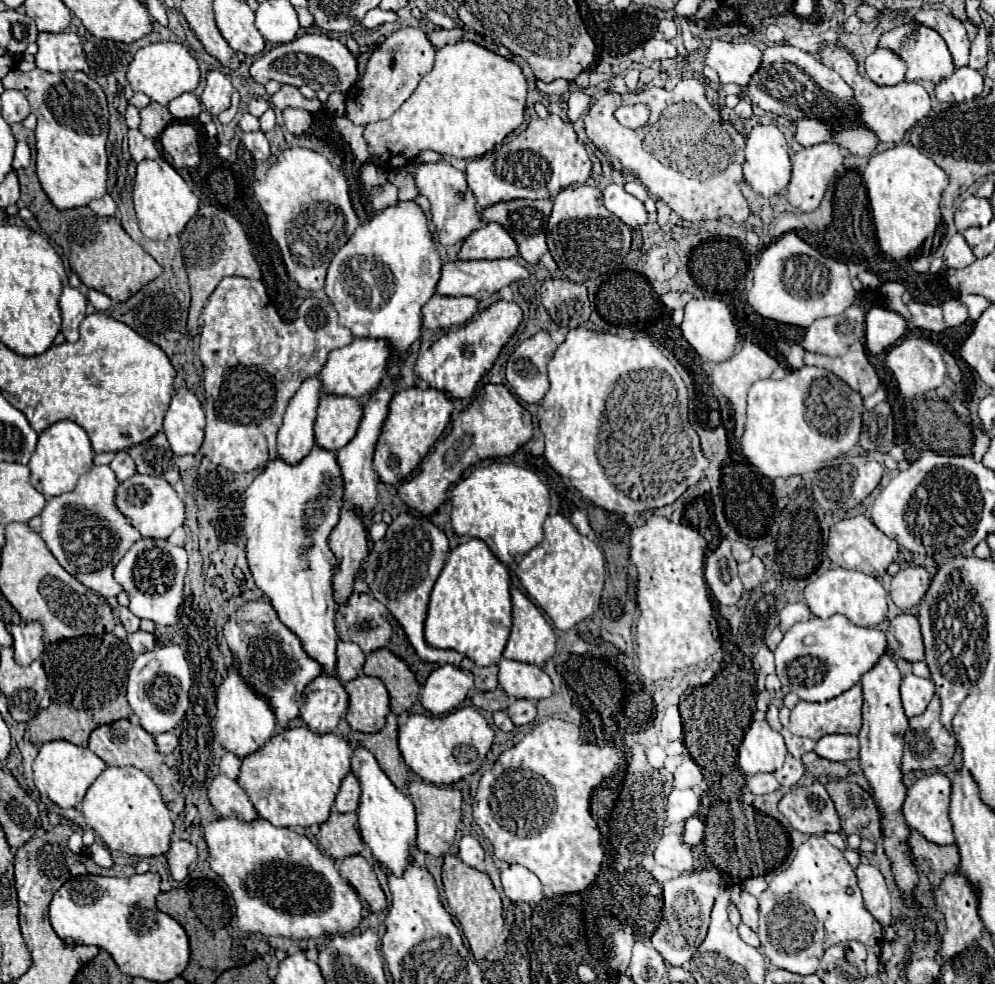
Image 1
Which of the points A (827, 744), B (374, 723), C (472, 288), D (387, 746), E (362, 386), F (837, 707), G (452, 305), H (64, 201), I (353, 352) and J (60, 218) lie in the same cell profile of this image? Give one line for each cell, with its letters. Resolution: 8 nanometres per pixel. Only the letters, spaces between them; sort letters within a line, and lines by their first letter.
A
B
C
D
E I
F
G
H
J

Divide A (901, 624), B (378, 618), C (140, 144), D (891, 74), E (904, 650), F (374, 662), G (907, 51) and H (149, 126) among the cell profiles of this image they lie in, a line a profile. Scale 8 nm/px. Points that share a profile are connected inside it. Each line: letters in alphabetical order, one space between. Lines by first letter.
A E
B
C
D
F
G
H

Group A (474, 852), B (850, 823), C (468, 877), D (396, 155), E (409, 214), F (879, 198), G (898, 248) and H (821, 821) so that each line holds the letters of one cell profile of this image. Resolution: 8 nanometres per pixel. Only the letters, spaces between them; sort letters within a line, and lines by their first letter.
A
B
C
D
E
F G
H

